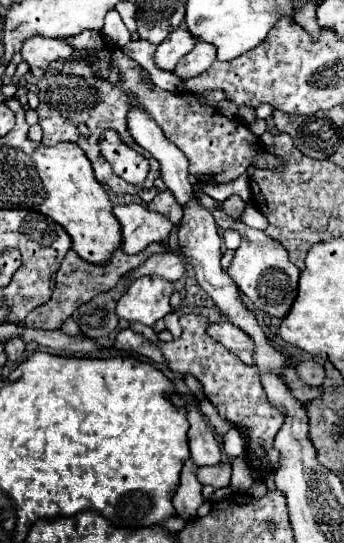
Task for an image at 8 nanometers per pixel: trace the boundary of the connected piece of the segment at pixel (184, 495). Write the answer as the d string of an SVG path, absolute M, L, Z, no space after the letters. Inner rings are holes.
M189 458L189 460L185 460L185 466L181 470L181 482L173 496L173 506L175 506L177 514L183 516L185 520L191 520L195 516L197 508L203 504L201 488L203 488L203 484L197 480L197 464Z

